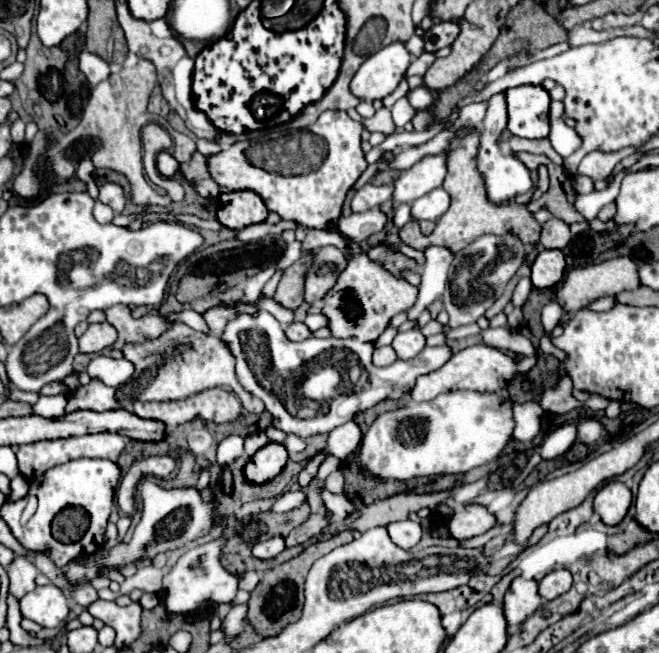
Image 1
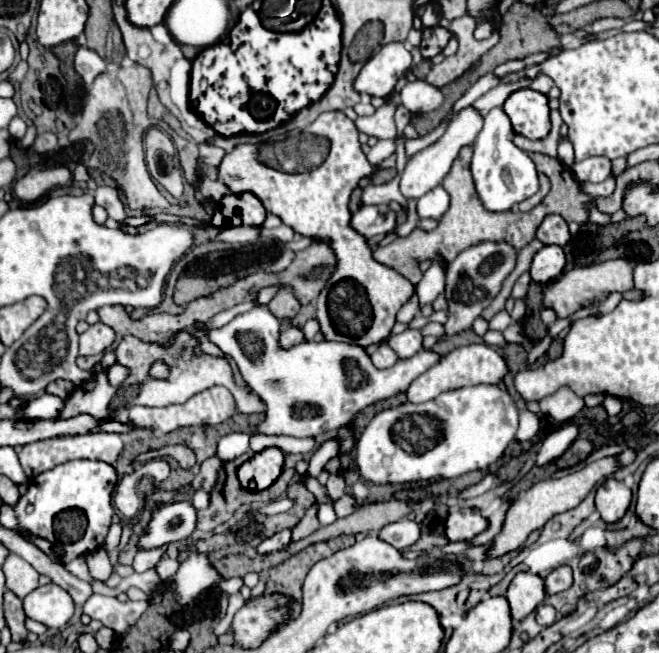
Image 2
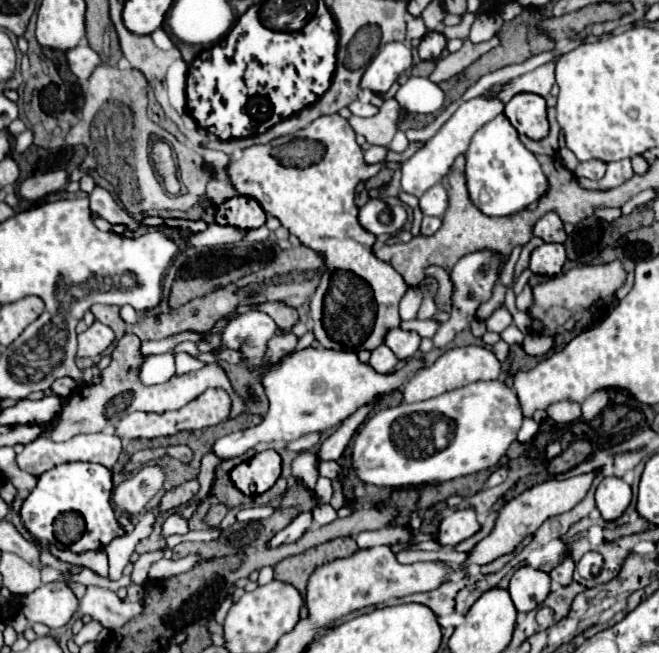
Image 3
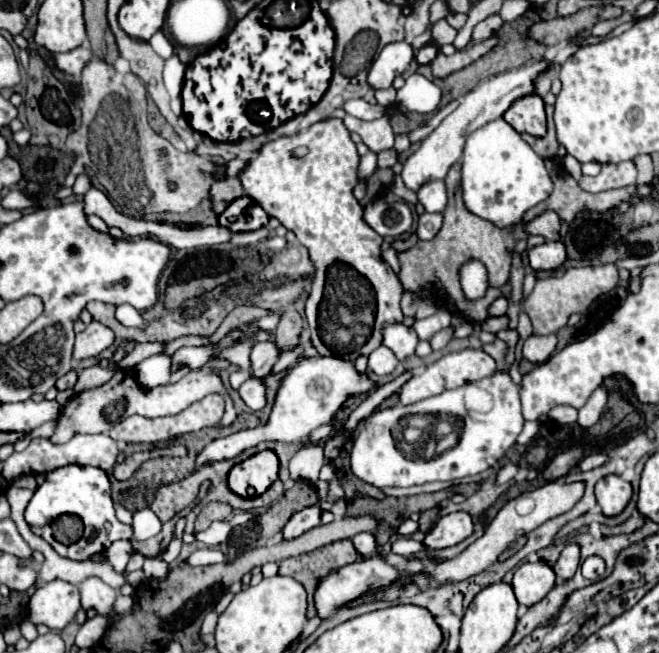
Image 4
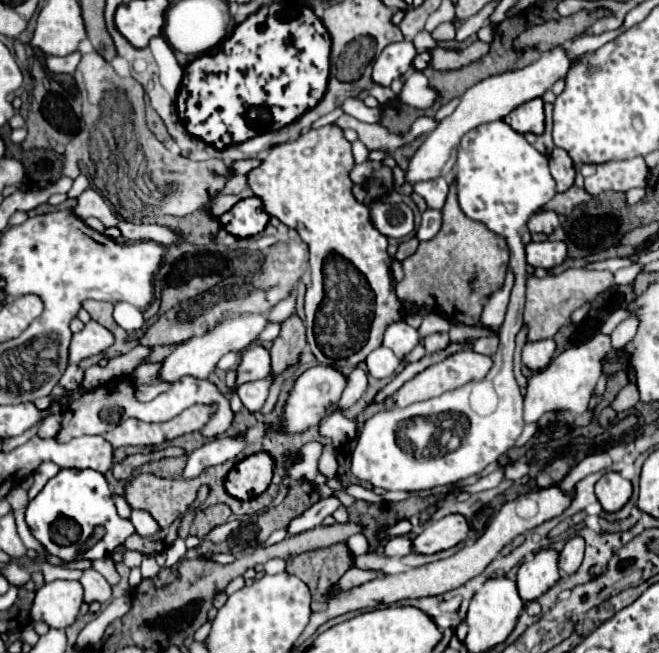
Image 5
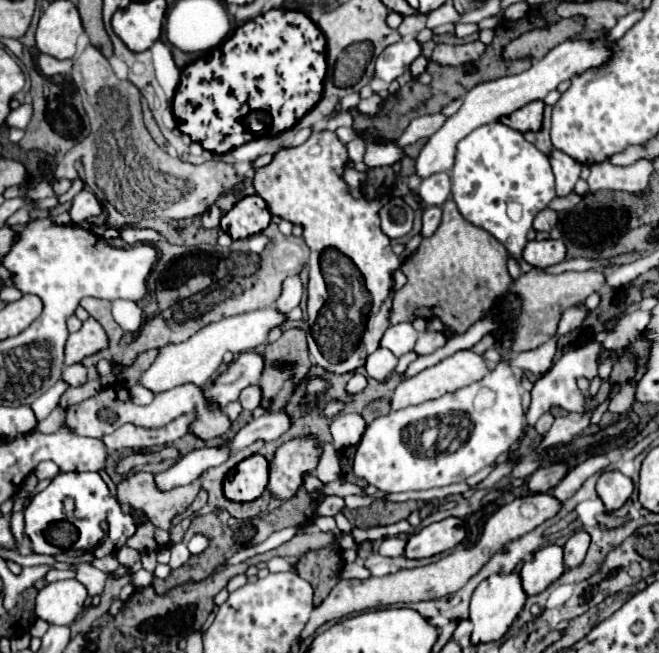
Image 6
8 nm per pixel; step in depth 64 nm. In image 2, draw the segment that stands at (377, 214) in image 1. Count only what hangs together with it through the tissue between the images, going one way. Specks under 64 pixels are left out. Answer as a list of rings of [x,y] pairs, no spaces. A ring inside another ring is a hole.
[[[362,206],[356,214],[352,214],[352,228],[360,232],[364,238],[372,238],[376,234],[388,234],[396,226],[396,214],[386,206]]]

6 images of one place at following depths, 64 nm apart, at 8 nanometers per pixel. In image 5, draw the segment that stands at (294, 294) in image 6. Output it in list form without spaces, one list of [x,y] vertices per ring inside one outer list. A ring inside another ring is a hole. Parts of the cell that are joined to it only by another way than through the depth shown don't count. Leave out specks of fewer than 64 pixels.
[[[294,294],[288,296],[286,300],[282,300],[278,306],[274,306],[274,308],[270,310],[268,320],[270,320],[270,322],[282,322],[282,320],[286,320],[286,318],[294,312],[294,302],[296,302]]]

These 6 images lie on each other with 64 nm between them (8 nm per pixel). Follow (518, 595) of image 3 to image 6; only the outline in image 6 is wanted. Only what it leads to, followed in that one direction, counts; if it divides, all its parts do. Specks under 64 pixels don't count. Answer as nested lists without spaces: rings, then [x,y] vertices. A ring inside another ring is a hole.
[[[556,544],[544,546],[532,554],[530,560],[524,562],[520,570],[522,588],[526,596],[536,596],[546,590],[552,582],[556,582],[564,572],[562,548]]]

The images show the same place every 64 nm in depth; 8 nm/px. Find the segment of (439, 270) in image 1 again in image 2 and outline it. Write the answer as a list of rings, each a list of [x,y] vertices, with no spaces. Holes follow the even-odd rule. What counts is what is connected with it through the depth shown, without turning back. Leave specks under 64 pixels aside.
[[[434,256],[430,260],[430,268],[424,272],[420,284],[416,286],[416,296],[420,308],[432,304],[438,294],[444,292],[444,276],[446,276],[446,260],[442,256]]]

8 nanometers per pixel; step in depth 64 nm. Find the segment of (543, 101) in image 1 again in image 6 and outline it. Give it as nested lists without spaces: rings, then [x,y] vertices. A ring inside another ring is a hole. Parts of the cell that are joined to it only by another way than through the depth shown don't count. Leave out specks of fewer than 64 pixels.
[[[540,100],[532,102],[532,104],[526,104],[524,108],[512,112],[510,116],[504,116],[500,122],[504,122],[506,126],[518,130],[518,132],[538,132],[542,128],[542,110],[544,110],[544,104]]]

